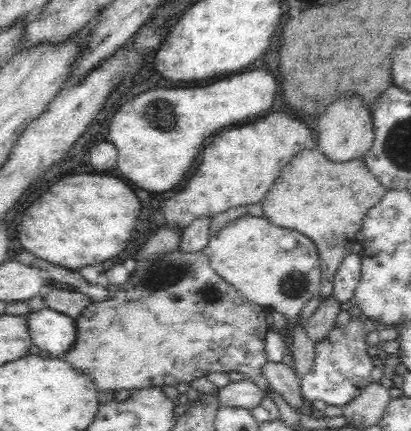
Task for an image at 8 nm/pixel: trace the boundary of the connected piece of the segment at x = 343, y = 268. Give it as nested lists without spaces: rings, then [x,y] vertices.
[[[349,252],[336,269],[333,282],[333,294],[340,304],[347,302],[354,296],[354,290],[360,282],[362,269],[360,255]]]

